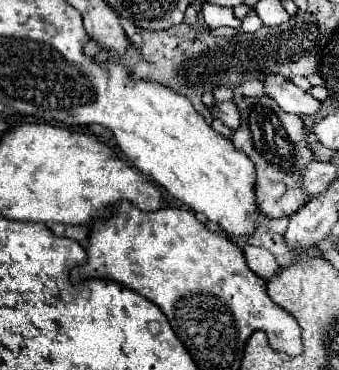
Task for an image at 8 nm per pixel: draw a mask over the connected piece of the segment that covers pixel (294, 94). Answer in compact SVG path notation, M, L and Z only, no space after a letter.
M279 74L263 78L263 84L265 84L265 94L273 98L285 112L297 116L313 116L321 110L319 100L315 100L311 94L297 88L293 82L279 78Z

